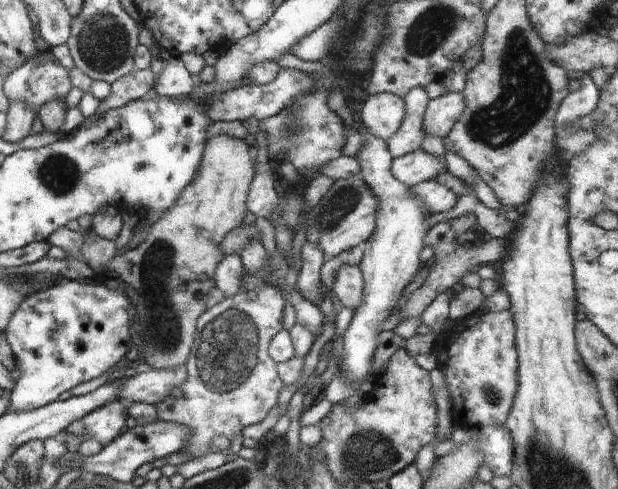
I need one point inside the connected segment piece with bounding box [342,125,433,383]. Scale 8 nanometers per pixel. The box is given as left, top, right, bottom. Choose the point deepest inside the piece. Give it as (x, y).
(391, 257)

